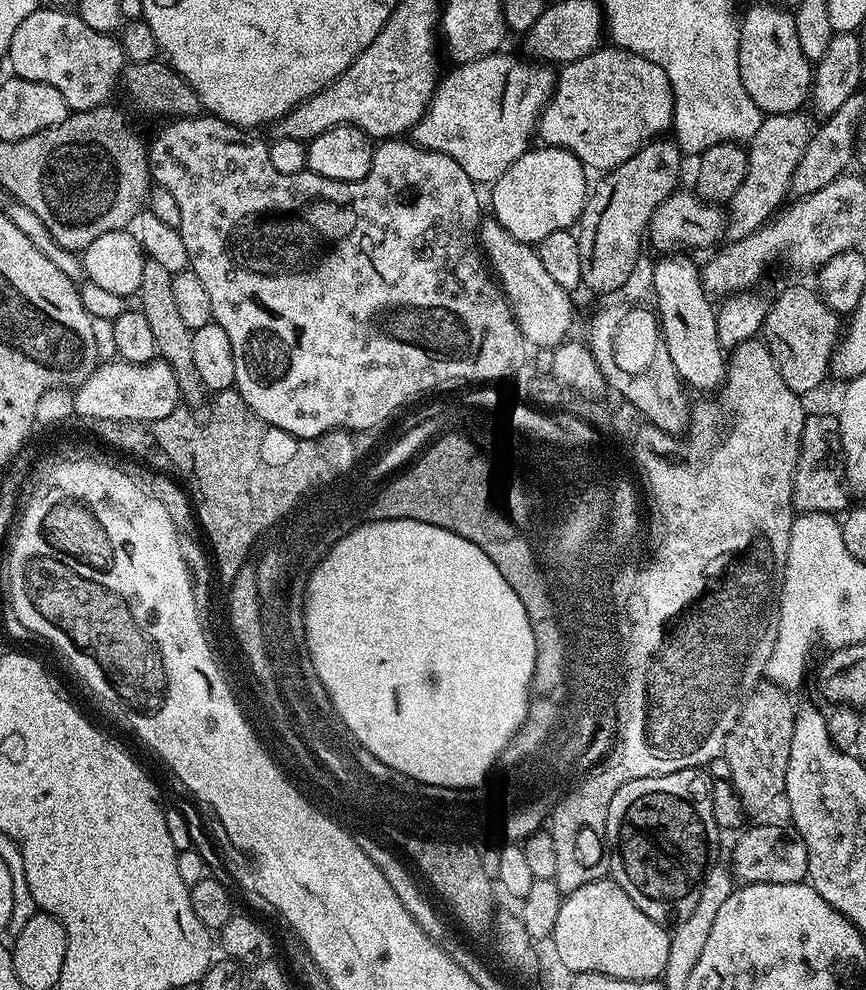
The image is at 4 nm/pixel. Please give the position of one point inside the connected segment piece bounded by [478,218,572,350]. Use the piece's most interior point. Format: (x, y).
(543, 311)

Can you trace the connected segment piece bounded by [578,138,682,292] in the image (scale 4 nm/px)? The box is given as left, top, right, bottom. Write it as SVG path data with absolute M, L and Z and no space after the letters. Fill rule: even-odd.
M657 138L650 140L637 150L633 156L626 158L626 162L622 162L617 168L607 169L607 171L601 175L604 177L602 177L597 184L595 181L595 183L591 185L588 198L584 201L584 213L580 216L578 221L578 239L580 242L580 253L582 254L582 284L585 289L588 287L592 292L616 292L631 278L632 271L636 268L636 259L640 256L640 243L643 245L646 240L648 222L652 217L653 210L657 208L666 197L671 196L673 192L677 191L679 184L676 183L680 180L680 159L682 159L682 153L675 139Z

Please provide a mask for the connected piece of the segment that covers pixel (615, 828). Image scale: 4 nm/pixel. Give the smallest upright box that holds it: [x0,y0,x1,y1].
[604,768,718,926]

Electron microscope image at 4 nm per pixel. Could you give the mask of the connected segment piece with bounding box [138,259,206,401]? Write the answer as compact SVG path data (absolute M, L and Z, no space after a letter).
M145 259L142 266L142 282L138 293L138 301L140 300L138 310L146 318L146 322L150 322L150 330L154 333L154 342L159 359L165 360L173 368L174 374L177 375L181 397L185 401L200 399L203 401L206 396L206 389L194 370L194 358L190 358L192 329L186 326L186 322L182 322L182 314L178 314L178 306L174 303L173 275L173 272L165 270L159 262Z

